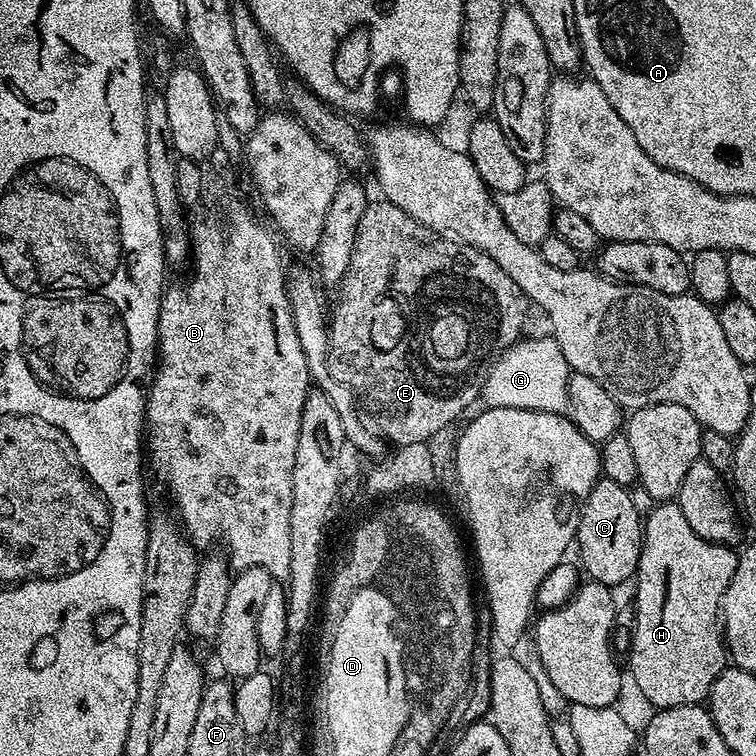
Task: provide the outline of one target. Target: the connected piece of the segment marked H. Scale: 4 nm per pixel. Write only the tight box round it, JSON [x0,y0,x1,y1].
[630,502,738,709]

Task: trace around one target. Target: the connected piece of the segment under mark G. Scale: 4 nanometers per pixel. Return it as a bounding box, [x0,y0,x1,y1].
[482,334,570,416]

